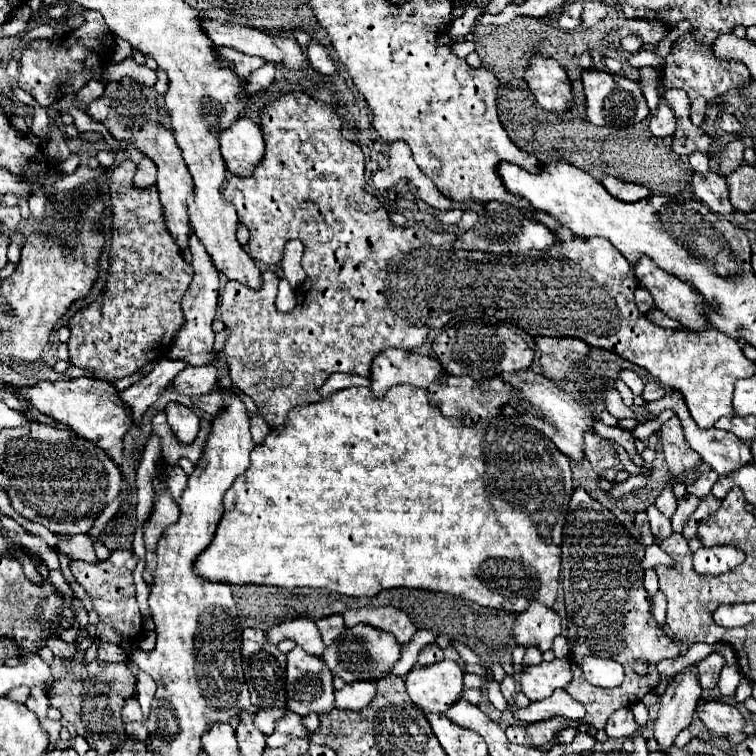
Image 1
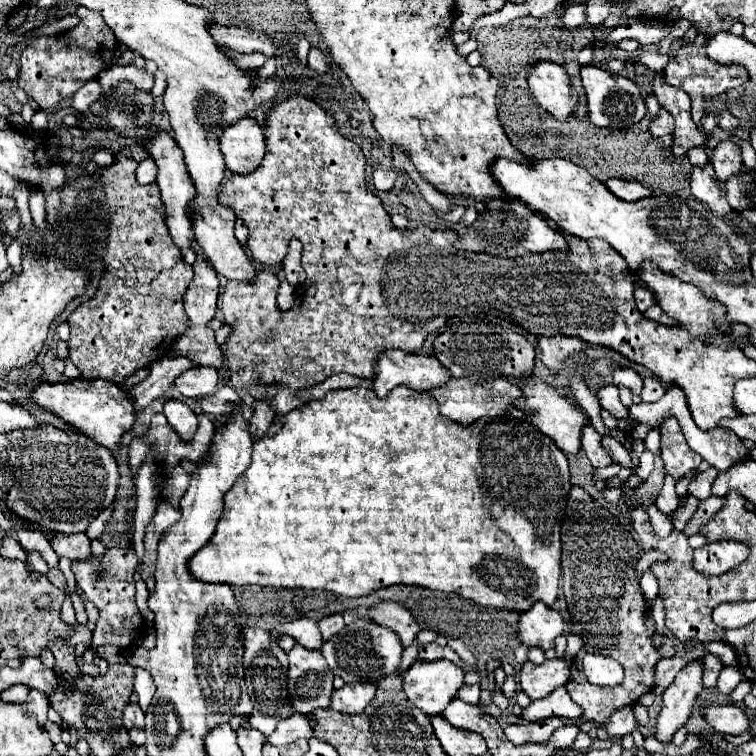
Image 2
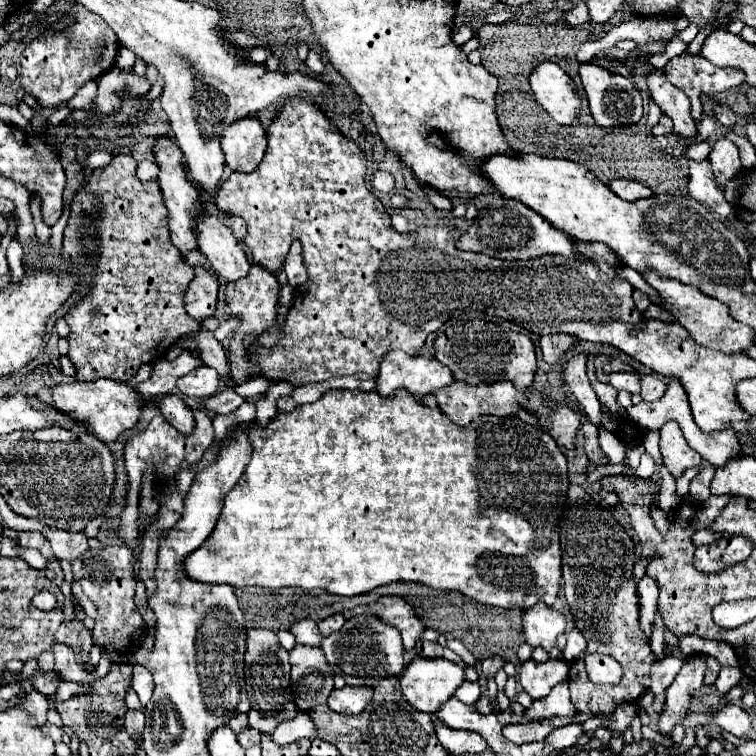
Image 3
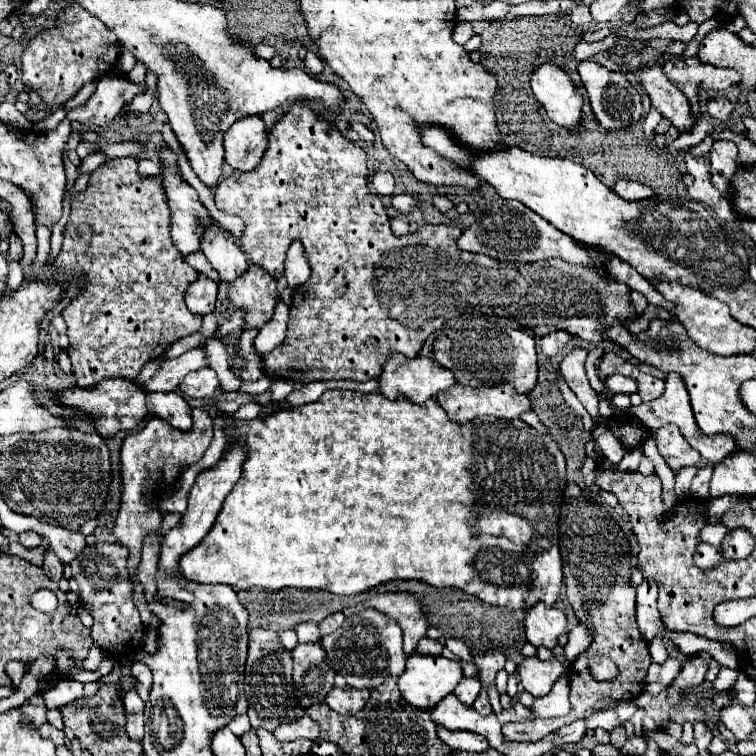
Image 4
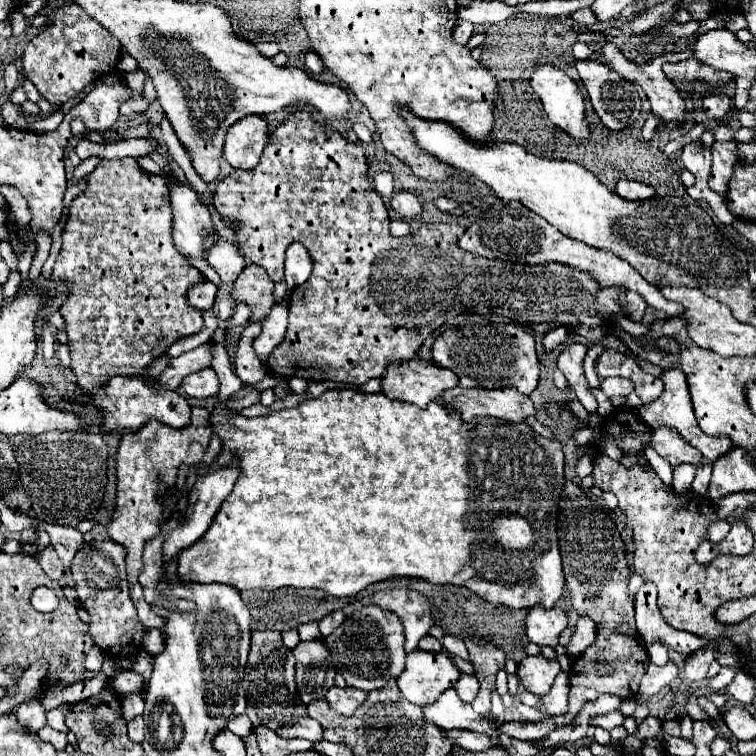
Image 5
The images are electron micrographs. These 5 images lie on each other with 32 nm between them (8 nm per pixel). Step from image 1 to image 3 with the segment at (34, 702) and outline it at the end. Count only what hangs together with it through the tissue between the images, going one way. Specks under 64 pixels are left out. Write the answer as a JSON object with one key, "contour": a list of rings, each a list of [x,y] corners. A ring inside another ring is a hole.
{"contour":[[[32,692],[26,700],[24,700],[24,710],[30,714],[30,712],[42,712],[42,716],[46,718],[46,712],[48,712],[48,704],[46,704],[46,696],[40,694],[40,692]]]}

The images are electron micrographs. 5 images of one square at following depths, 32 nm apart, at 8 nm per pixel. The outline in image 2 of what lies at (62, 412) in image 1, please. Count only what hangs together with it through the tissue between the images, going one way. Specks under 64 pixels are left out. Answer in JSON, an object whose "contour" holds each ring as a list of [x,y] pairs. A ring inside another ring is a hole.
{"contour":[[[72,380],[64,384],[40,384],[34,392],[32,398],[36,404],[42,408],[58,414],[62,420],[68,424],[76,426],[80,432],[86,436],[92,436],[98,444],[106,446],[116,454],[116,446],[120,436],[130,430],[136,422],[136,406],[128,396],[128,390],[112,380]]]}

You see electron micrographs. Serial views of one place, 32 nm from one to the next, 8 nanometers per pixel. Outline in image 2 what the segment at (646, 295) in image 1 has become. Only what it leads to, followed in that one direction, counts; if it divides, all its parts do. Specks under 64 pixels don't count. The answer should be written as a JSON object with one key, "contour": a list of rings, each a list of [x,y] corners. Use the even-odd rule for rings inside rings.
{"contour":[[[636,288],[636,292],[634,292],[634,300],[636,300],[636,306],[638,306],[640,312],[646,312],[648,306],[654,304],[652,294],[650,294],[650,292],[642,292],[640,288]]]}

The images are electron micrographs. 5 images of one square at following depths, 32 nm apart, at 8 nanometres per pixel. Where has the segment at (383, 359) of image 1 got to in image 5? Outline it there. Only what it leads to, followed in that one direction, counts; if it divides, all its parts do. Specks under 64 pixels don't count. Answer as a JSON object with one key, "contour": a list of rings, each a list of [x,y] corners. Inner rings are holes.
{"contour":[[[418,358],[390,364],[382,378],[382,390],[388,398],[412,402],[420,408],[426,408],[430,402],[442,402],[444,392],[454,386],[458,386],[454,372]]]}

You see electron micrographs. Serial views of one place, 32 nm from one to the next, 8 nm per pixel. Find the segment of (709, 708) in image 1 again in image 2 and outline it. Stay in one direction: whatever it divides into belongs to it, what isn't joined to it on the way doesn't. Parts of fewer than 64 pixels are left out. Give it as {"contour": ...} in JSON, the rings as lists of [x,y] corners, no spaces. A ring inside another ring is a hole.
{"contour":[[[728,704],[708,706],[704,716],[706,716],[710,728],[714,732],[720,732],[720,734],[740,736],[740,734],[748,732],[748,728],[750,728],[750,720],[748,720],[746,712],[740,706],[734,706],[734,704],[730,704],[730,706]]]}

